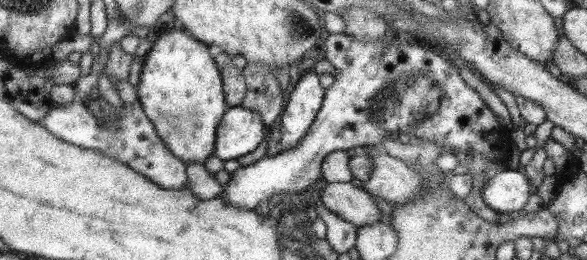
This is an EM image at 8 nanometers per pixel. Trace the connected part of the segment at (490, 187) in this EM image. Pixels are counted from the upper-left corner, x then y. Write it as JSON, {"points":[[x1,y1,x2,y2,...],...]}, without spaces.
{"points":[[503,169,484,183,482,197,497,213,521,211,533,188,522,169]]}

